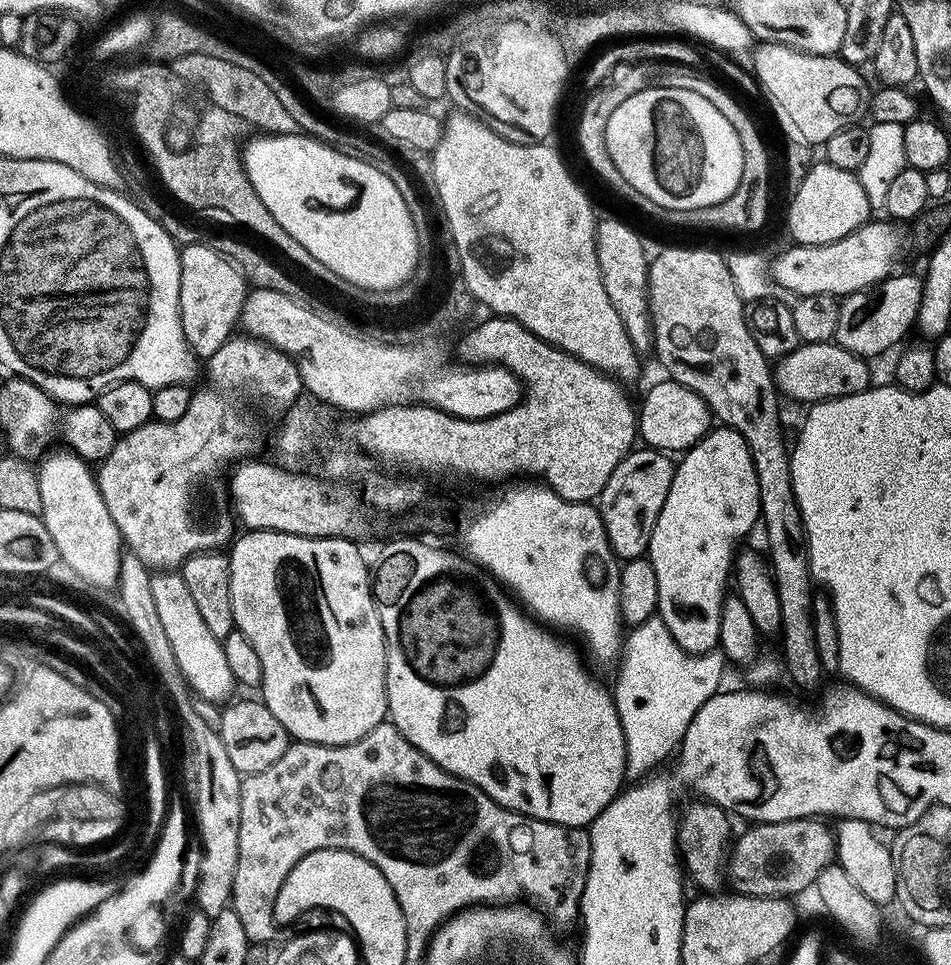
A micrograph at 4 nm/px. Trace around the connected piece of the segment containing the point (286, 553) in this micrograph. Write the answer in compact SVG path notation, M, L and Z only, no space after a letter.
M251 530L237 535L230 548L230 598L234 606L234 622L242 635L249 640L261 663L262 676L258 687L264 705L286 726L293 741L306 744L353 744L374 730L374 726L385 723L388 716L386 698L386 642L377 603L372 598L372 576L370 564L364 561L360 548L351 544L351 539L342 536L295 536L285 532L253 532Z

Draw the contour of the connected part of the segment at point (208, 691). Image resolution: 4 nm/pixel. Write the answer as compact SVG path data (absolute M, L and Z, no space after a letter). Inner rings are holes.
M176 570L157 571L150 582L150 594L154 594L154 607L158 610L159 620L162 621L162 630L166 630L168 645L173 650L177 666L188 688L204 700L227 701L233 695L231 692L234 679L229 663L226 662L223 643L214 638L214 634L210 634L210 629L200 617L183 575Z

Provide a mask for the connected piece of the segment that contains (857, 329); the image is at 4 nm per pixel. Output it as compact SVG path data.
M893 274L871 288L841 297L834 342L865 358L883 352L892 344L902 342L906 330L916 323L923 286L923 279L919 275Z

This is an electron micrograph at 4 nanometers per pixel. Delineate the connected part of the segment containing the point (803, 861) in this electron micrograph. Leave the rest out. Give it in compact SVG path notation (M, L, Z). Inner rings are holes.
M807 816L786 822L753 823L744 833L735 837L727 857L726 872L737 884L739 891L746 896L783 896L795 897L795 892L804 892L815 885L819 874L830 867L837 859L836 833L831 827L827 828L825 821L820 818Z

